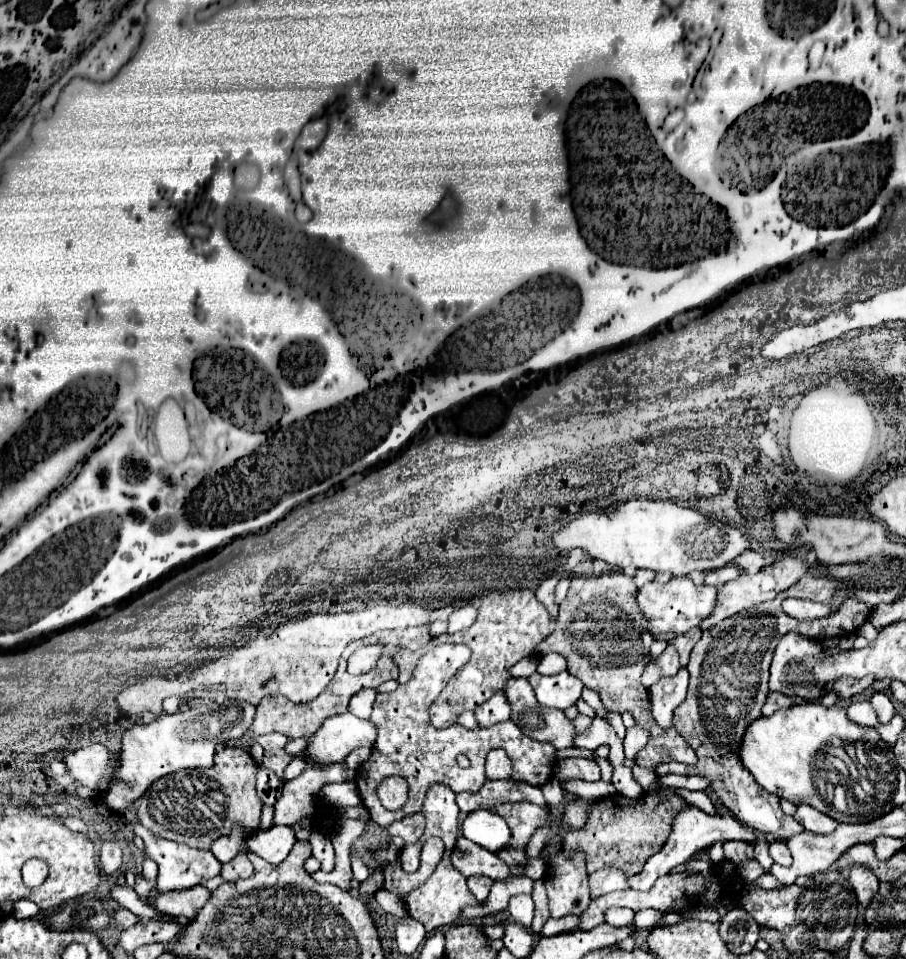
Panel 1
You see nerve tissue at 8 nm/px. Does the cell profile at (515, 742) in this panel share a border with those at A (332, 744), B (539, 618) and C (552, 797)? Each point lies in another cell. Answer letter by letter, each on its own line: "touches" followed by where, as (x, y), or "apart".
A: touches (376, 731)
B: touches (442, 690)
C: touches (546, 781)

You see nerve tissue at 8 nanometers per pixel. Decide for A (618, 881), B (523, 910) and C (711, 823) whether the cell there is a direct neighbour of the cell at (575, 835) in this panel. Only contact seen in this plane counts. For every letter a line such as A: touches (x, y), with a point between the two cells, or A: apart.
A: touches (611, 865)
B: apart
C: touches (662, 845)

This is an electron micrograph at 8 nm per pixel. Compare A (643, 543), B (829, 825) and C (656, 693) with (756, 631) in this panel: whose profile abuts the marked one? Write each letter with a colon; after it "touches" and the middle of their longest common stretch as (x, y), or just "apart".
A: apart
B: touches (799, 822)
C: touches (684, 697)

